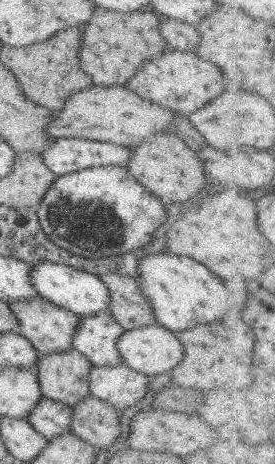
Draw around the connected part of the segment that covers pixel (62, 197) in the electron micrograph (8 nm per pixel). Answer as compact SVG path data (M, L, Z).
M117 165L87 167L57 176L36 210L39 223L51 242L84 260L98 262L114 262L118 256L132 252L140 254L143 245L151 243L151 235L167 221L163 203L153 197L143 185L139 185L131 177L131 173L127 173L127 169L121 169Z

